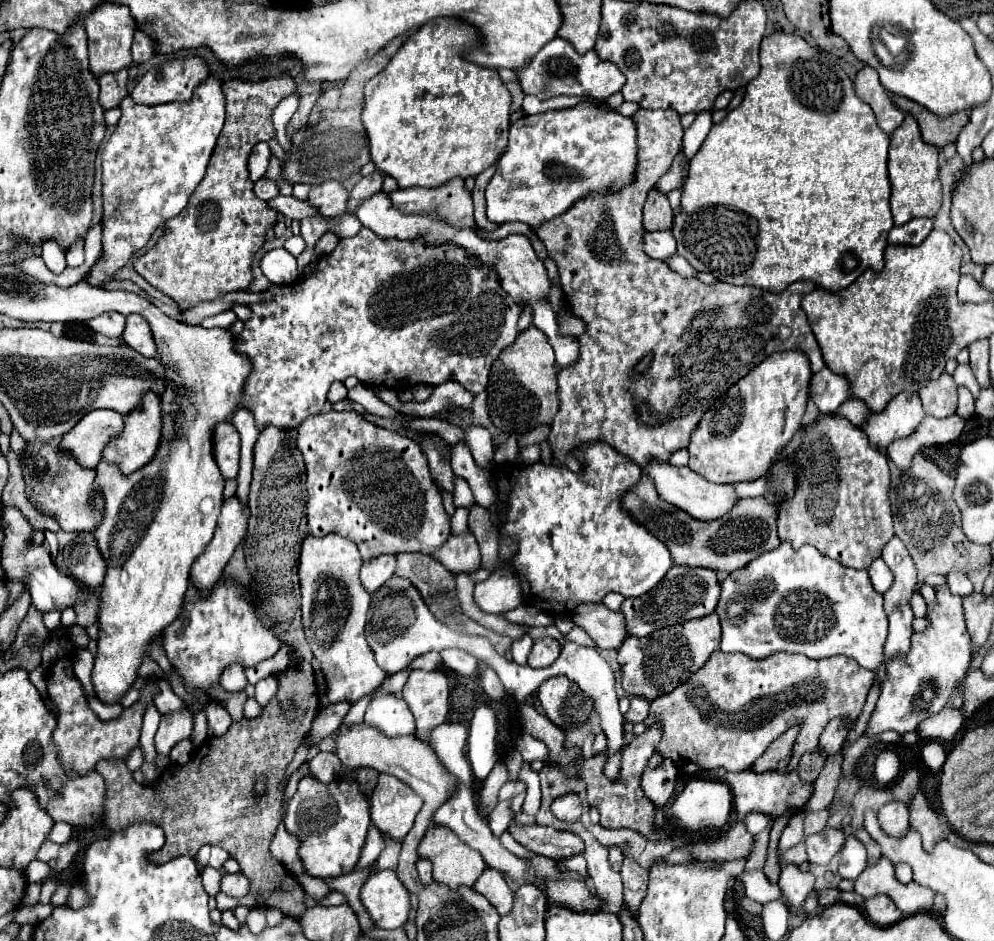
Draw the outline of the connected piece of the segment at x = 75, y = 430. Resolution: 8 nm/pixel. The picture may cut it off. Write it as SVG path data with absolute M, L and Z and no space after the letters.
M93 410L75 424L59 442L59 450L75 458L83 468L95 468L101 450L123 426L123 414L115 410Z

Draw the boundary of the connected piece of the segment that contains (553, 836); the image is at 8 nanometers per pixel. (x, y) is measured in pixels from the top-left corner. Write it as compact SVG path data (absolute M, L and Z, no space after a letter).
M517 822L509 828L509 832L527 850L553 860L573 858L577 854L583 854L583 840L571 832L559 832L555 828L547 828L539 824L521 826Z

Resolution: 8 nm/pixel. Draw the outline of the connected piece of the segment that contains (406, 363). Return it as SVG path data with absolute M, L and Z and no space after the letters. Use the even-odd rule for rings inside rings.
M363 228L357 236L353 238L341 238L337 248L327 254L321 256L317 262L317 270L309 280L297 280L291 286L277 286L271 284L269 286L275 294L273 302L269 304L253 304L253 318L247 320L245 330L239 334L237 340L237 350L241 354L247 354L253 370L247 378L247 386L245 386L245 396L241 406L247 406L253 410L257 428L263 428L265 424L273 424L279 428L297 428L303 420L307 420L309 416L315 416L321 412L323 404L327 402L327 392L329 386L335 380L345 380L349 376L359 378L363 384L375 386L375 388L393 388L393 390L405 390L407 386L415 386L415 384L433 384L439 386L447 380L455 380L459 384L463 384L469 392L479 394L487 388L487 380L489 380L489 370L493 366L493 362L499 358L499 354L511 346L517 338L517 320L519 320L519 306L515 306L515 302L511 302L509 294L499 286L499 278L495 274L495 270L491 266L485 266L477 256L469 254L467 250L463 250L461 246L455 246L453 242L445 242L445 244L435 244L429 246L423 238L415 238L415 240L399 240L399 238L381 238L375 232ZM459 338L465 338L465 344L477 344L477 354L471 354L471 348L461 348L459 350Z

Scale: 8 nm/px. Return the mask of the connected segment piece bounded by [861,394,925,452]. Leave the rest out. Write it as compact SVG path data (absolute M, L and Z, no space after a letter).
M897 394L883 412L871 412L861 430L867 434L869 444L883 452L893 440L911 434L923 416L925 412L917 394Z

